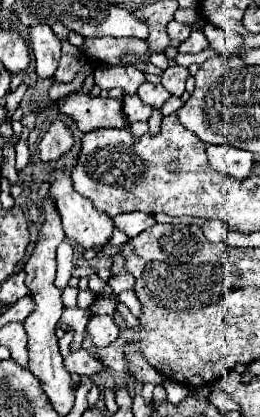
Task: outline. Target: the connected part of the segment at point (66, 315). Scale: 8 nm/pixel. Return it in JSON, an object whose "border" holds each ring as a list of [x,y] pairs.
{"border":[[[65,308],[63,310],[61,322],[71,324],[71,328],[75,330],[75,340],[73,340],[73,344],[70,344],[71,350],[77,350],[81,346],[81,336],[85,332],[85,324],[87,324],[89,316],[91,316],[89,310],[79,310],[79,308]]]}

